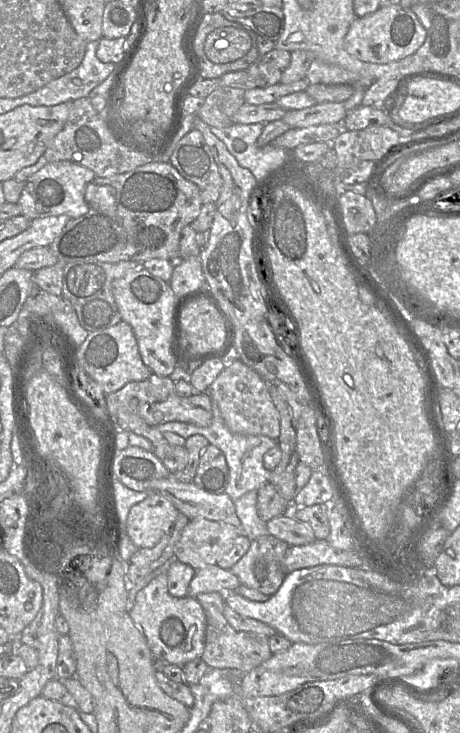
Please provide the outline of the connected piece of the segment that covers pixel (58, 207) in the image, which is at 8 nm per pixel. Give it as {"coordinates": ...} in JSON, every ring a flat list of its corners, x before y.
{"coordinates":[[56,161,44,165,24,183,18,205,29,220,49,216,67,215,78,218,89,211,85,202,86,186,96,178,95,173,75,162]]}

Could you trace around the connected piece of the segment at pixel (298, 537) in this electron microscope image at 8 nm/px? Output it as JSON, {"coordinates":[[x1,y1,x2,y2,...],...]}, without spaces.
{"coordinates":[[292,513,275,517,266,523,268,533,286,542,289,546,301,546,317,539,312,528,299,520]]}

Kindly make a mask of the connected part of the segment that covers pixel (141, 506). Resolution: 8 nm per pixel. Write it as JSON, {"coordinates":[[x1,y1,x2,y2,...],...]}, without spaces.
{"coordinates":[[150,492,146,499,131,507,127,534,138,549,153,548,174,525,179,513,167,498]]}

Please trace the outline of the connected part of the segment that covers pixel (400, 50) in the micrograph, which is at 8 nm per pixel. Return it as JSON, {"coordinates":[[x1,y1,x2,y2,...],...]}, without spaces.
{"coordinates":[[398,4,380,7,369,15,357,17,345,36,344,48,363,62,386,64,416,53,425,38,426,30,417,16,409,7]]}

